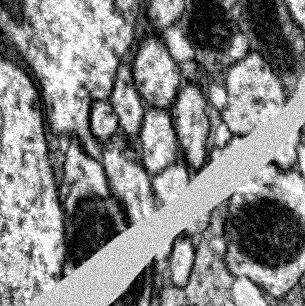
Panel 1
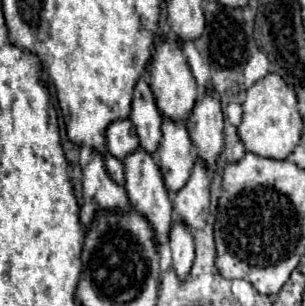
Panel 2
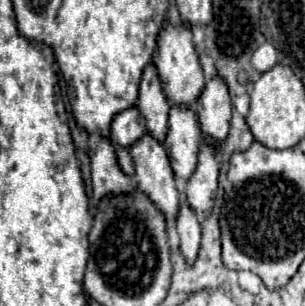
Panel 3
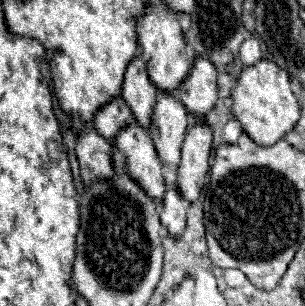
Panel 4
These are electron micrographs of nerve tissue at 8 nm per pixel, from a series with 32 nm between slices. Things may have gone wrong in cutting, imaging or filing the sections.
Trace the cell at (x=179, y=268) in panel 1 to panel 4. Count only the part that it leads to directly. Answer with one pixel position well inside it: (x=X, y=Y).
(x=173, y=214)

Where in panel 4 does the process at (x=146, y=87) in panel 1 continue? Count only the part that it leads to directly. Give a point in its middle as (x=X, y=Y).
(x=162, y=44)

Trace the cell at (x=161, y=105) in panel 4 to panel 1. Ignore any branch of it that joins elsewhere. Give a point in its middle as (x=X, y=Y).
(x=158, y=150)

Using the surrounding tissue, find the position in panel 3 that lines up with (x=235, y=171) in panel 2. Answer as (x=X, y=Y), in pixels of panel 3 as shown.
(x=242, y=163)

